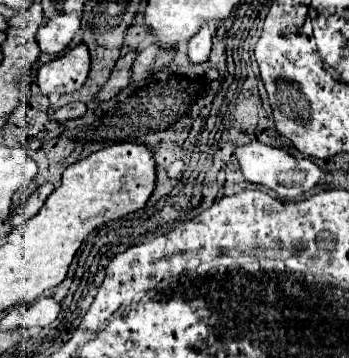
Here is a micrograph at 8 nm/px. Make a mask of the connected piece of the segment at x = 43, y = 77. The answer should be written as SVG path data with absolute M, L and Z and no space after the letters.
M78 44L76 48L68 50L64 56L54 58L52 62L44 64L38 70L38 86L42 94L52 92L74 92L78 90L90 72L90 50L86 44Z

